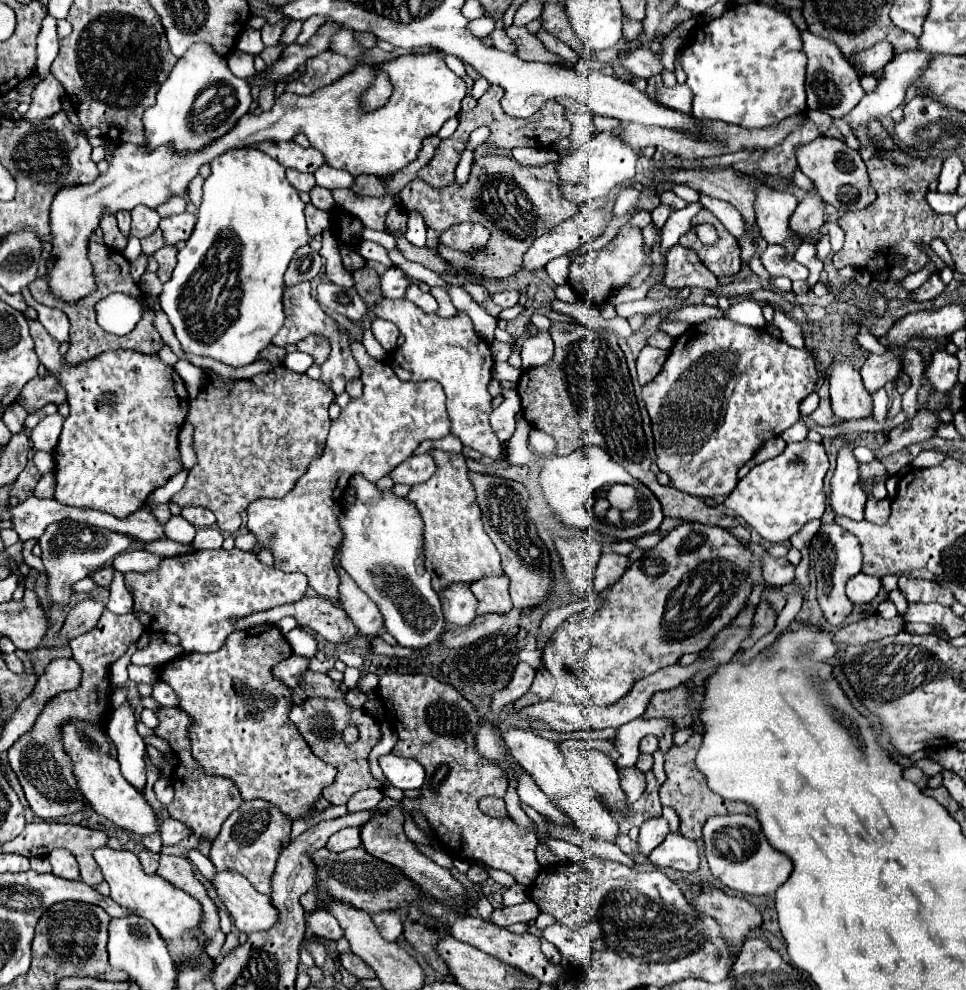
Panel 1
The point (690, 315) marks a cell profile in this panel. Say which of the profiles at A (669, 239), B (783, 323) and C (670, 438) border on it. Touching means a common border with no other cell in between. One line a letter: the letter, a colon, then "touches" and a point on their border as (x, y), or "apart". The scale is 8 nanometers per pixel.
A: apart
B: apart
C: touches (707, 320)

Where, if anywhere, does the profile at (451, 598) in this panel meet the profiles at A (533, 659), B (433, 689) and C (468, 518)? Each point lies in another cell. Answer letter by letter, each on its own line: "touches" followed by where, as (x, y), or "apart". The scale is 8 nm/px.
A: apart
B: apart
C: touches (454, 583)

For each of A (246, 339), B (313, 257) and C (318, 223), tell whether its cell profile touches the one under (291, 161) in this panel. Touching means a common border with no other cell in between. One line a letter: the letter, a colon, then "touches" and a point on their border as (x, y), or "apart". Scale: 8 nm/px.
A: touches (270, 156)
B: apart
C: apart

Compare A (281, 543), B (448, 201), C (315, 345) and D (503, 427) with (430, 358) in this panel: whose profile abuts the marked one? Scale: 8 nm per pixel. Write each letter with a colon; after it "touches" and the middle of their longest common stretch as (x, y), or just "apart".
A: touches (425, 380)
B: apart
C: apart
D: touches (492, 429)

